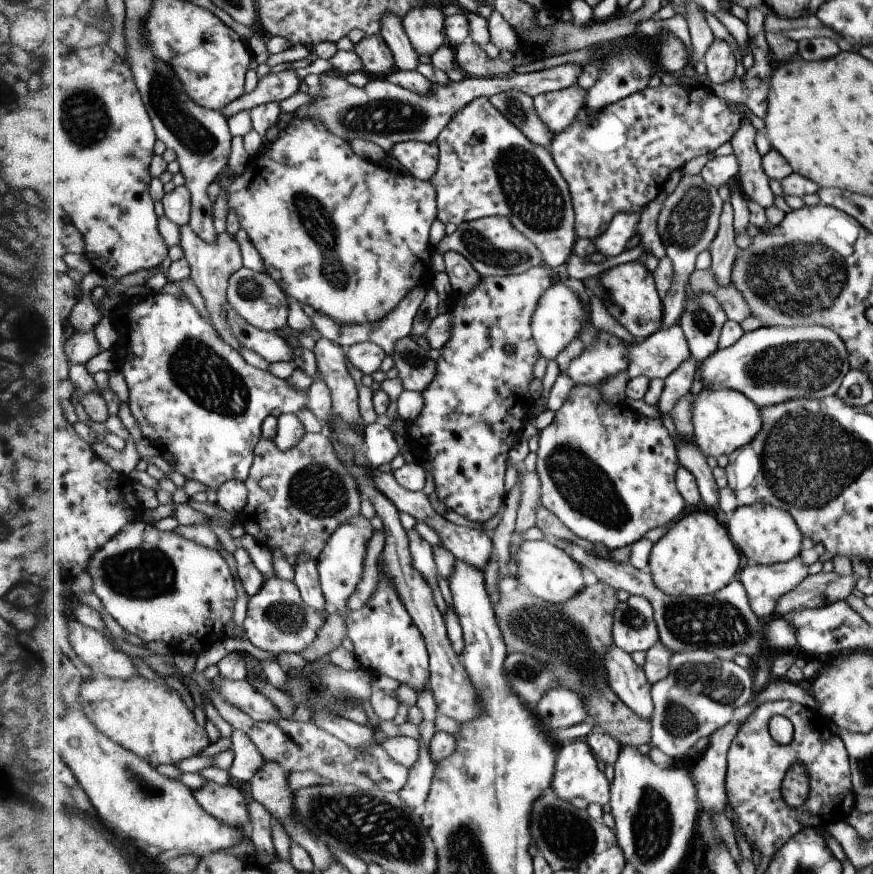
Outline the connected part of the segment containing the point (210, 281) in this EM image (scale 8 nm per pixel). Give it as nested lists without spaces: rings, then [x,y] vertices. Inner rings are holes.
[[[186,225],[182,228],[180,247],[191,266],[192,274],[190,277],[204,300],[212,326],[225,342],[238,352],[241,352],[245,346],[241,343],[241,340],[235,337],[232,327],[228,322],[228,310],[226,309],[228,306],[228,285],[230,284],[230,279],[239,270],[244,268],[242,251],[236,236],[228,234],[225,231],[218,236],[218,240],[215,243],[209,243],[201,238],[201,236],[198,236],[190,225]]]

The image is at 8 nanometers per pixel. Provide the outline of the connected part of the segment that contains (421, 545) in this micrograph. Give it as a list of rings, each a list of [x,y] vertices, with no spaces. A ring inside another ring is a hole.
[[[415,528],[408,531],[408,540],[413,567],[431,586],[435,602],[437,602],[437,608],[439,608],[439,612],[441,612],[441,616],[444,618],[447,606],[439,591],[439,576],[437,576],[438,571],[434,558],[434,547],[429,542],[426,542],[425,538]]]

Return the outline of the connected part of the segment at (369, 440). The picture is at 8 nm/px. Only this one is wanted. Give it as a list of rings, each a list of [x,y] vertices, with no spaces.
[[[383,419],[367,425],[363,434],[366,458],[375,467],[393,462],[402,452],[396,434]]]

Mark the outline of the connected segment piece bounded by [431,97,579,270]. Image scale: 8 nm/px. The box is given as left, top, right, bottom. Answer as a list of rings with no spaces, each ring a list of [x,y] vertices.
[[[478,97],[473,100],[466,108],[463,108],[451,121],[450,124],[443,130],[443,133],[439,136],[438,144],[440,147],[440,166],[435,177],[431,180],[436,190],[438,191],[438,204],[439,213],[438,220],[441,223],[454,224],[457,228],[464,223],[469,223],[481,218],[501,216],[509,218],[509,221],[521,232],[525,237],[528,237],[531,242],[535,244],[535,247],[540,251],[543,264],[545,266],[554,269],[557,266],[566,265],[570,261],[570,257],[574,255],[574,247],[578,240],[578,234],[576,231],[576,213],[574,208],[574,202],[570,192],[570,186],[563,179],[562,172],[559,171],[557,164],[555,163],[554,156],[551,155],[549,148],[534,144],[527,136],[517,127],[513,122],[510,122],[501,111],[495,108],[494,104],[490,102],[488,97]]]

